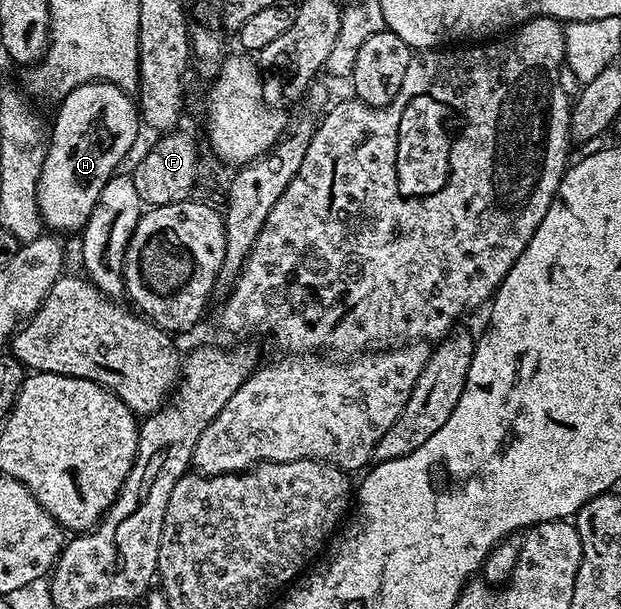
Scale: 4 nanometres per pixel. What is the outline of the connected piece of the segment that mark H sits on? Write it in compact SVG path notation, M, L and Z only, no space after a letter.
M96 81L94 83L84 83L82 86L75 87L63 100L59 101L57 105L57 112L54 118L54 124L50 126L49 144L47 148L46 158L43 160L42 173L39 175L38 180L38 206L40 216L43 218L45 225L57 233L64 234L66 232L81 231L86 222L89 220L90 214L94 210L94 206L97 205L98 197L102 194L102 189L106 186L106 182L117 173L117 168L122 160L127 156L132 146L135 144L138 138L138 132L142 130L142 124L139 119L139 107L135 102L135 99L118 86L114 86L113 83L102 83Z

